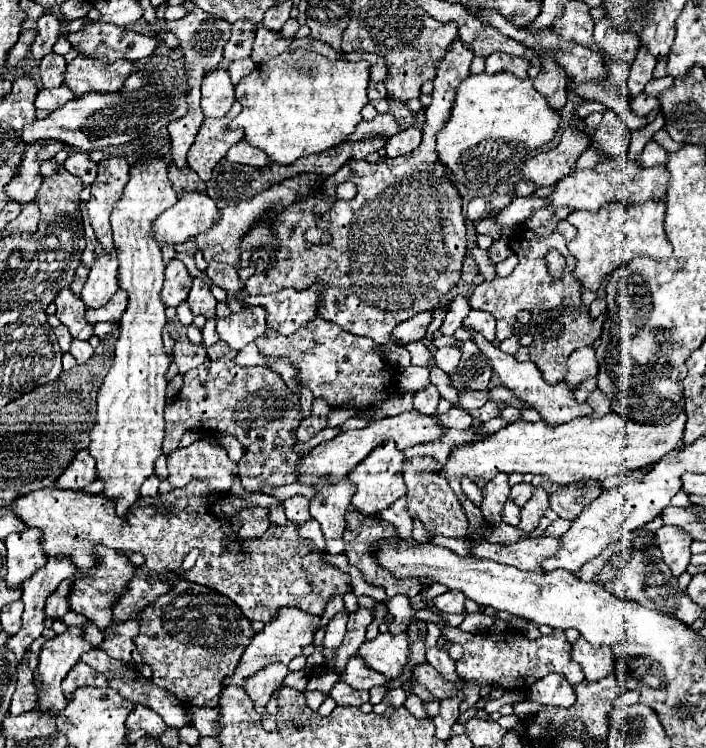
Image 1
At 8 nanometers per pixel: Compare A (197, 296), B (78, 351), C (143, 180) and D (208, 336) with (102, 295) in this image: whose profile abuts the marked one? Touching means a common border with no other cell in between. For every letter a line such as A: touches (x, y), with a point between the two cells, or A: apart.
A: apart
B: apart
C: touches (118, 266)
D: apart

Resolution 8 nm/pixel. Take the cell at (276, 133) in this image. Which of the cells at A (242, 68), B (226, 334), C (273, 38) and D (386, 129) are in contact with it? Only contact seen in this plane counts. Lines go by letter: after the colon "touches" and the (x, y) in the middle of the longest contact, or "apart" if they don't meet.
A: touches (245, 76)
B: apart
C: touches (273, 58)
D: touches (354, 130)

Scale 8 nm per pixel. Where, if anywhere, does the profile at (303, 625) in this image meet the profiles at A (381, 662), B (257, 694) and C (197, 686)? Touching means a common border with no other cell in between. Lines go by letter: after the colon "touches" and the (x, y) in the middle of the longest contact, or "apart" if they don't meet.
A: apart
B: touches (261, 669)
C: touches (238, 663)

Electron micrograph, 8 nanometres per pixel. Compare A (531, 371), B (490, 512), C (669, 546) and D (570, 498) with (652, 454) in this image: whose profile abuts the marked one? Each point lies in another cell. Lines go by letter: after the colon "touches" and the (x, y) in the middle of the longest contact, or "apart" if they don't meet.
A: touches (565, 422)
B: touches (498, 474)
C: apart
D: touches (578, 481)

